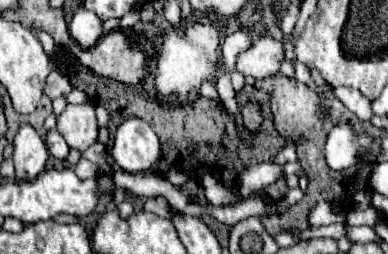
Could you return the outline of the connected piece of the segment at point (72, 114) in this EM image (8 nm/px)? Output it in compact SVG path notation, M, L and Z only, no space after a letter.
M68 104L58 116L58 132L64 136L70 148L84 152L98 138L98 124L94 114L94 104Z

